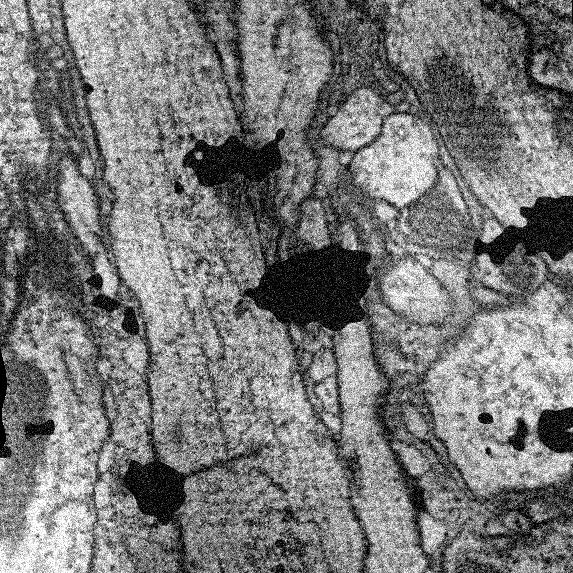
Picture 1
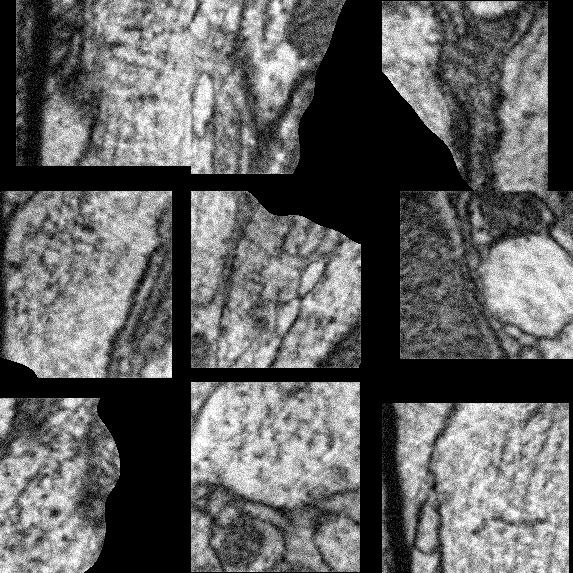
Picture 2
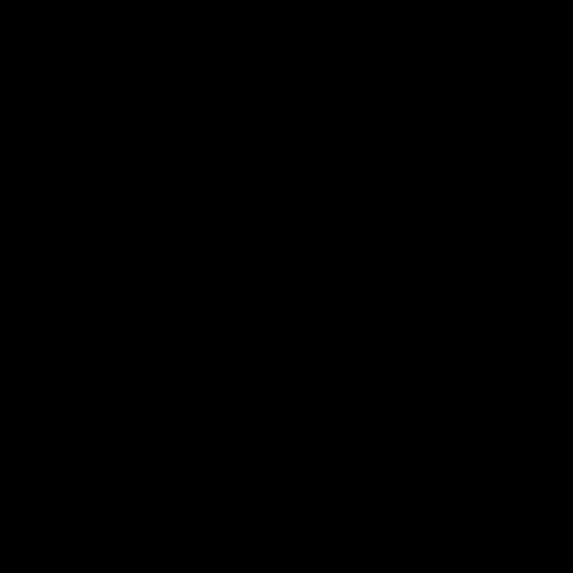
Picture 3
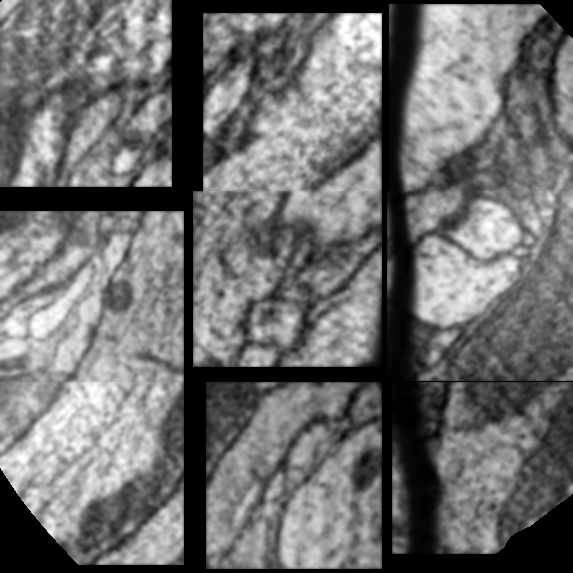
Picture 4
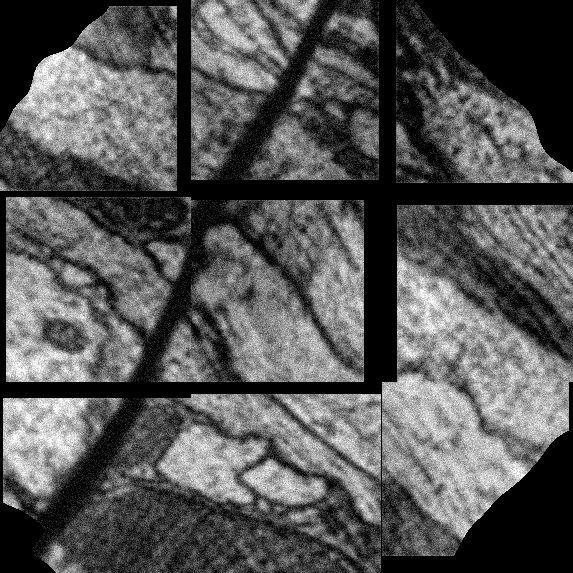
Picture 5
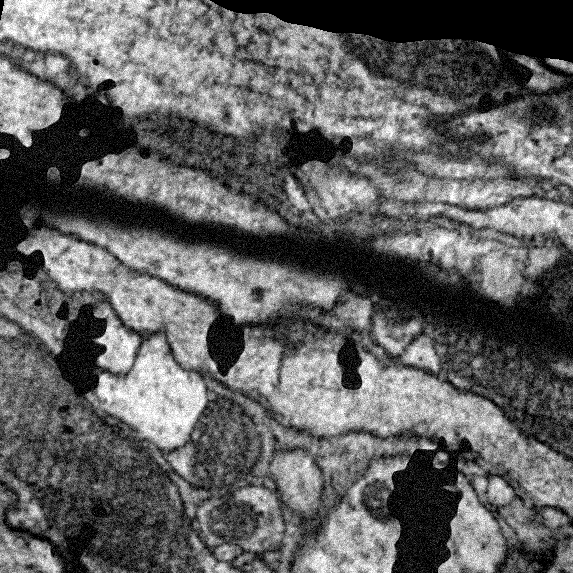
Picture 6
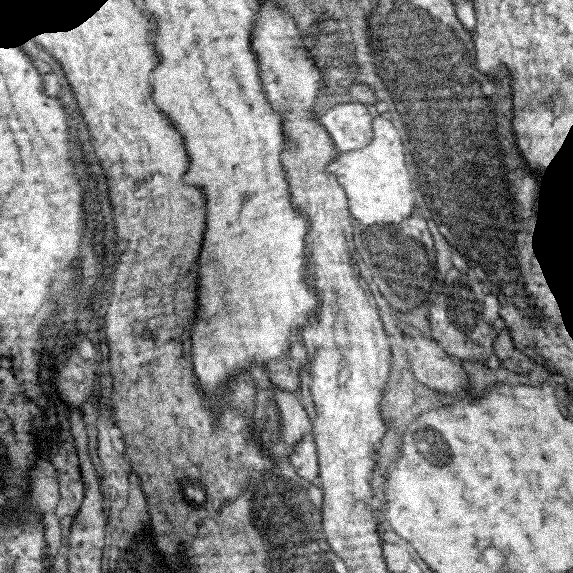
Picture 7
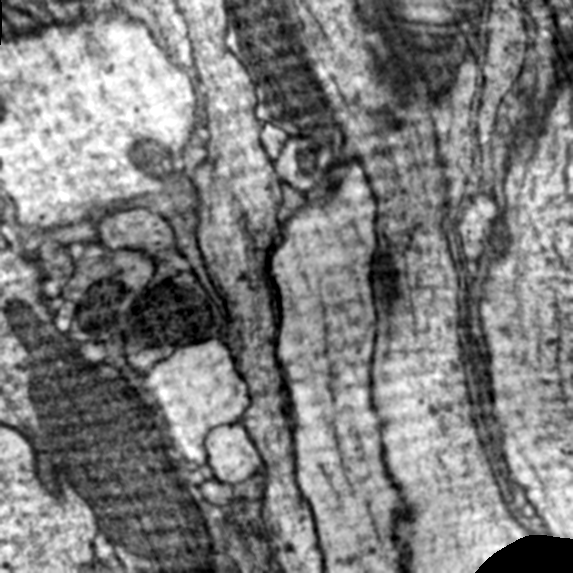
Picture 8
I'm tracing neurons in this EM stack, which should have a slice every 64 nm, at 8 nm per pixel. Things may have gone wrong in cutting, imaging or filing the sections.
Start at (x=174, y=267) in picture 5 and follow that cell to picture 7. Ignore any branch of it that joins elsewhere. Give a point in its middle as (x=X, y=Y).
(x=305, y=461)

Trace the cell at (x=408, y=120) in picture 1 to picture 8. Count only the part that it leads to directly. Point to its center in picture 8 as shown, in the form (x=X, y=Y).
(x=196, y=384)

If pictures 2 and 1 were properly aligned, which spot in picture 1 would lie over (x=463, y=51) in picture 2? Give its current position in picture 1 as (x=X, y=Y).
(x=372, y=49)

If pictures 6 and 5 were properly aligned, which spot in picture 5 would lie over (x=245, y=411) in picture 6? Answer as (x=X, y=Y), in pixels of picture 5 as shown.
(x=154, y=405)

